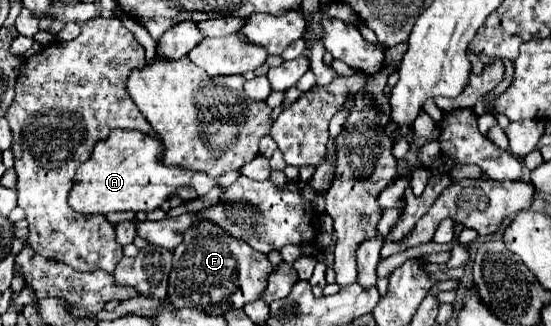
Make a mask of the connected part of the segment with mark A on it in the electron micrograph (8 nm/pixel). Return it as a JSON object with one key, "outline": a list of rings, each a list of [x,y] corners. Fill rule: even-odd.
{"outline":[[[117,129],[111,131],[111,135],[97,143],[89,161],[77,169],[75,175],[75,185],[69,195],[69,205],[79,211],[79,213],[103,213],[107,215],[109,211],[133,211],[133,213],[147,213],[153,209],[163,207],[163,161],[159,159],[163,151],[163,144],[157,137],[151,137],[141,131],[127,131],[127,129]]]}

